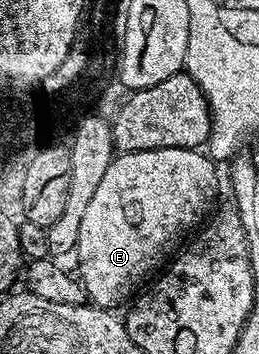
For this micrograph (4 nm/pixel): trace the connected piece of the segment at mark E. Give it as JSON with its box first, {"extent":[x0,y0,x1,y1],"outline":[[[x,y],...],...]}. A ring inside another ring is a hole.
{"extent":[77,148,219,310],"outline":[[[193,148],[125,152],[112,159],[109,170],[105,170],[105,178],[101,178],[101,186],[97,186],[85,209],[77,247],[77,276],[83,281],[87,299],[92,305],[111,310],[122,300],[130,301],[136,295],[143,276],[149,275],[158,266],[159,260],[166,261],[180,247],[179,235],[182,232],[194,233],[208,219],[209,213],[216,207],[215,191],[219,188],[215,168],[216,161],[210,155]]]}

